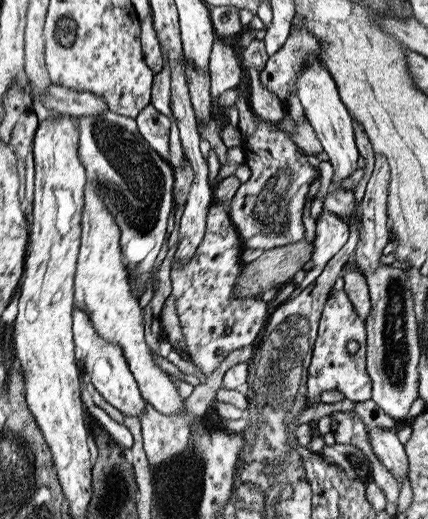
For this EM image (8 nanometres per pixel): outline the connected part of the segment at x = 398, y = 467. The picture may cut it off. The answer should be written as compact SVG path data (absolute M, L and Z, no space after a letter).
M368 430L368 438L370 438L370 446L374 456L378 458L378 462L392 472L392 476L398 480L400 488L402 488L402 480L410 482L410 464L406 458L406 446L398 442L398 434L394 434L392 430Z

